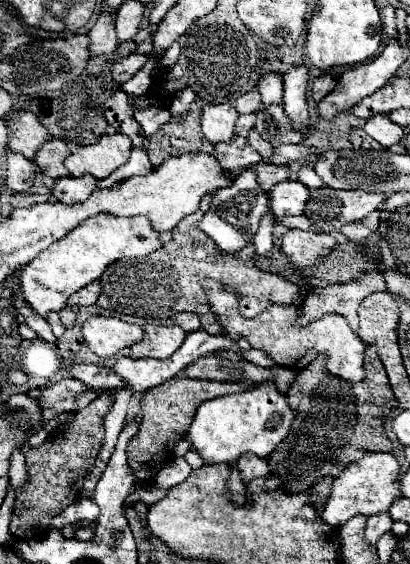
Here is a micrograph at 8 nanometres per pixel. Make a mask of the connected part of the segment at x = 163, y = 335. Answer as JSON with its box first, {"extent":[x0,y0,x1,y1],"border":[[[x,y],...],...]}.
{"extent":[131,326,185,359],"border":[[[143,326],[143,338],[131,346],[131,358],[165,359],[171,356],[185,340],[185,330],[179,326]]]}

